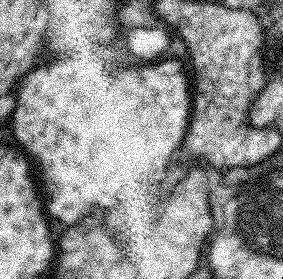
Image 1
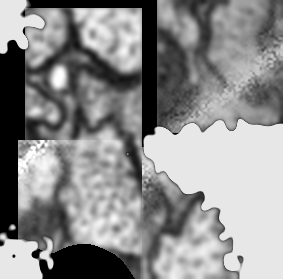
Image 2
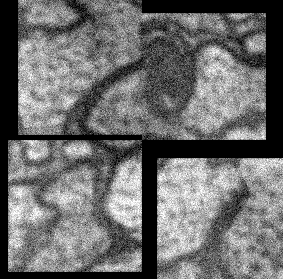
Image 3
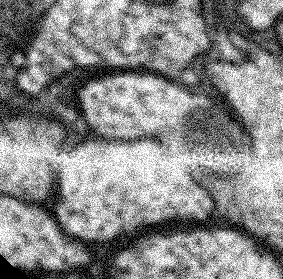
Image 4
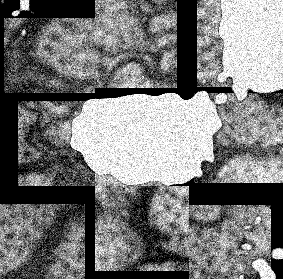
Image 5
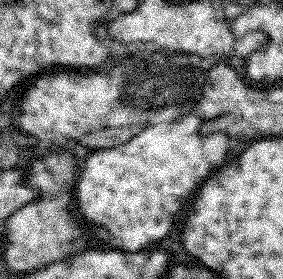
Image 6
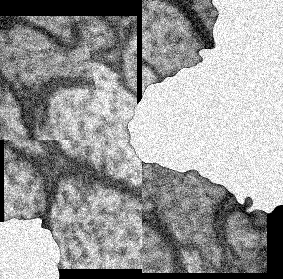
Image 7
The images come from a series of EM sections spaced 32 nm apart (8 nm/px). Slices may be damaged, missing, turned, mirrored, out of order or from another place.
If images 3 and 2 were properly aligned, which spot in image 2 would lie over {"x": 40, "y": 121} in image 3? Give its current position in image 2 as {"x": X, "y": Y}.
{"x": 141, "y": 238}

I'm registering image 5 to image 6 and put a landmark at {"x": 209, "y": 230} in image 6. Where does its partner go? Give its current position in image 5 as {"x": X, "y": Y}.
{"x": 68, "y": 264}

